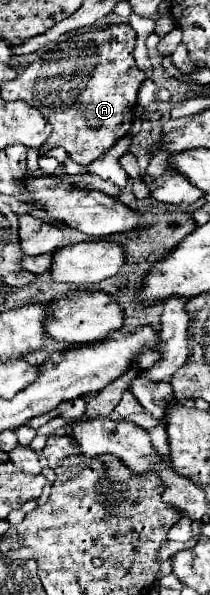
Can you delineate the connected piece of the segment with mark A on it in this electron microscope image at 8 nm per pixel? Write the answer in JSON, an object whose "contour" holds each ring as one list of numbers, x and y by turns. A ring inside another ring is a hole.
{"contour":[[131,25,93,29,89,31,89,39,93,39,93,71,89,71,89,79,85,79,85,83,77,83,77,99,73,99,73,103,65,103,65,107,49,107,49,103,41,103,41,99,37,99,39,111,53,125,53,133,41,149,49,151,53,147,63,147,71,159,81,165,89,165,117,139,129,133,137,105,137,91,145,81,145,73,137,69,133,59,135,31]]}

